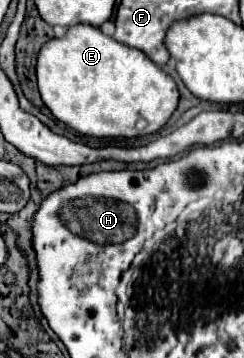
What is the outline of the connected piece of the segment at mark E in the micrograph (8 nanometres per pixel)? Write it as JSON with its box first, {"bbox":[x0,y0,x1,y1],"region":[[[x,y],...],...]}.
{"bbox":[37,23,179,137],"region":[[[79,23],[69,29],[63,39],[51,39],[43,45],[37,59],[37,81],[43,103],[49,111],[67,127],[89,137],[143,137],[157,133],[175,113],[179,105],[179,91],[175,81],[147,59],[139,49],[131,49],[123,43],[101,33],[101,29]]]}

